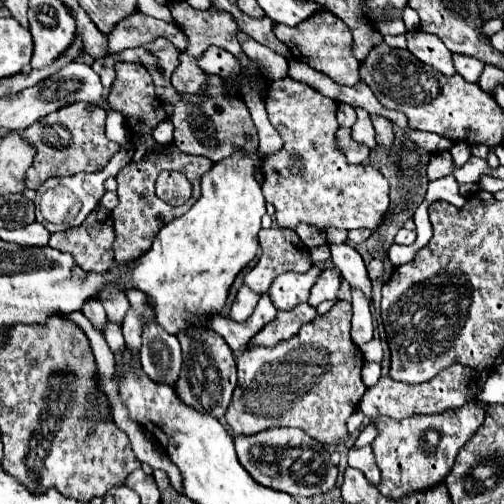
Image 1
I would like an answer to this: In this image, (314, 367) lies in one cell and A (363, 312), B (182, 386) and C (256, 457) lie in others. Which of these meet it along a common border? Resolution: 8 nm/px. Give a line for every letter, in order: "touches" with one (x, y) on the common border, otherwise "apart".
A: touches (350, 328)
B: touches (235, 387)
C: touches (287, 427)

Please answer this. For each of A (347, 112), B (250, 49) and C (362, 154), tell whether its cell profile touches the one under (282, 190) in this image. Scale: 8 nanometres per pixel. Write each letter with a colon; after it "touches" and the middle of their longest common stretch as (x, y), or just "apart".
A: touches (336, 116)
B: touches (279, 78)
C: touches (342, 152)

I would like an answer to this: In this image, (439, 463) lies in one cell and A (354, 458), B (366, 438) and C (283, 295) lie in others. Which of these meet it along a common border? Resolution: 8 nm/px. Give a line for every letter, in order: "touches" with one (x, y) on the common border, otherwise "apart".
A: touches (376, 464)
B: touches (376, 431)
C: apart

